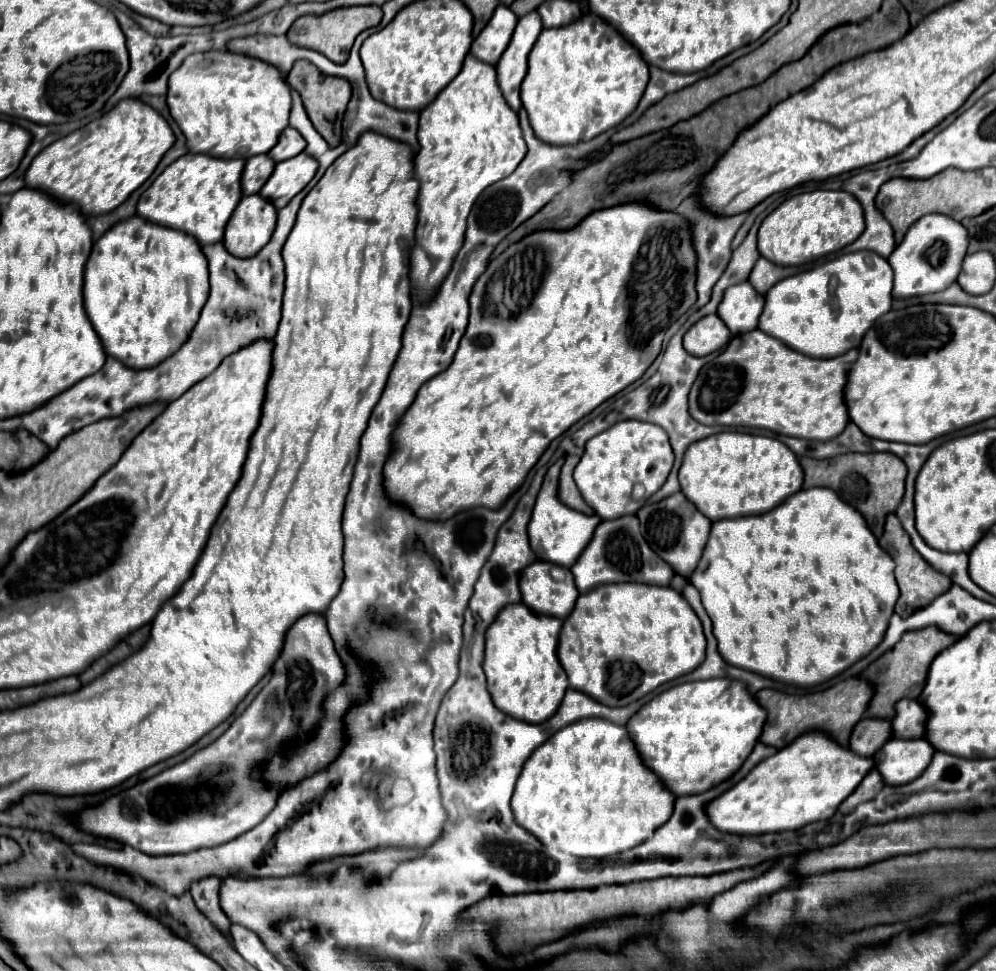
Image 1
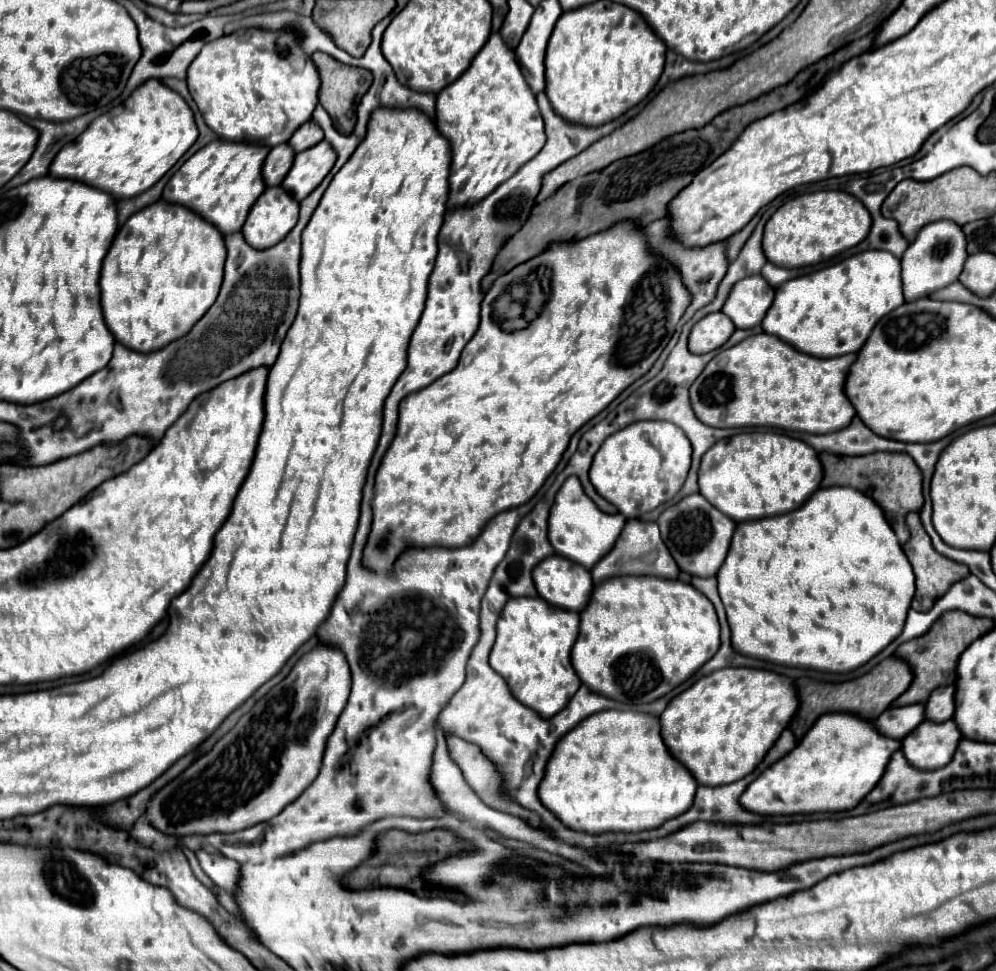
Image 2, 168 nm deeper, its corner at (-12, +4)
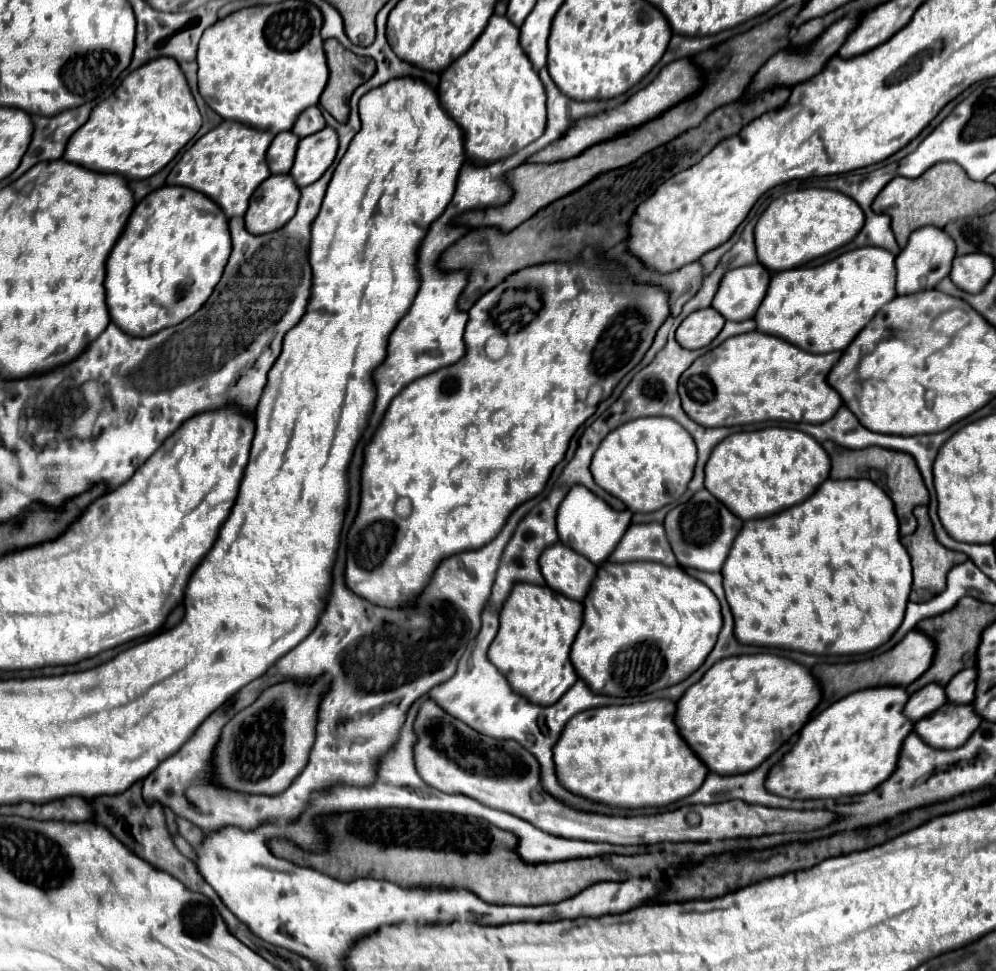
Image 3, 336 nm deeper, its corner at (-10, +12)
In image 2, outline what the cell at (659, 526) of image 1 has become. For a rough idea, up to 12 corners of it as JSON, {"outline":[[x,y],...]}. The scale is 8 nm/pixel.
{"outline":[[690,494],[658,518],[680,570],[718,574],[736,522]]}

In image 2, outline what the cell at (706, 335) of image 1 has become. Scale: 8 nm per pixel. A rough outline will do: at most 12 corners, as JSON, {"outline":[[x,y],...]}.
{"outline":[[722,312],[698,320],[688,336],[694,354],[720,348],[736,330]]}

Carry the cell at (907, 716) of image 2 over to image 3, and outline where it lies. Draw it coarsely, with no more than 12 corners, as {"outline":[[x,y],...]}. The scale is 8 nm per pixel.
{"outline":[[928,684],[910,696],[904,716],[912,722],[946,702],[944,688]]}

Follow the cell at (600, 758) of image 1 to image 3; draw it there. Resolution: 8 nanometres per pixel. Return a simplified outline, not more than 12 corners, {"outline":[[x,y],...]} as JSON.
{"outline":[[672,700],[576,714],[560,784],[618,808],[694,794],[708,768]]}

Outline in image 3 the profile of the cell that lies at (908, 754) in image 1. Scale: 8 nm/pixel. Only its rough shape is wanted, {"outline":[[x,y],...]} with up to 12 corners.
{"outline":[[944,704],[914,732],[932,748],[968,740],[980,718],[972,704]]}

